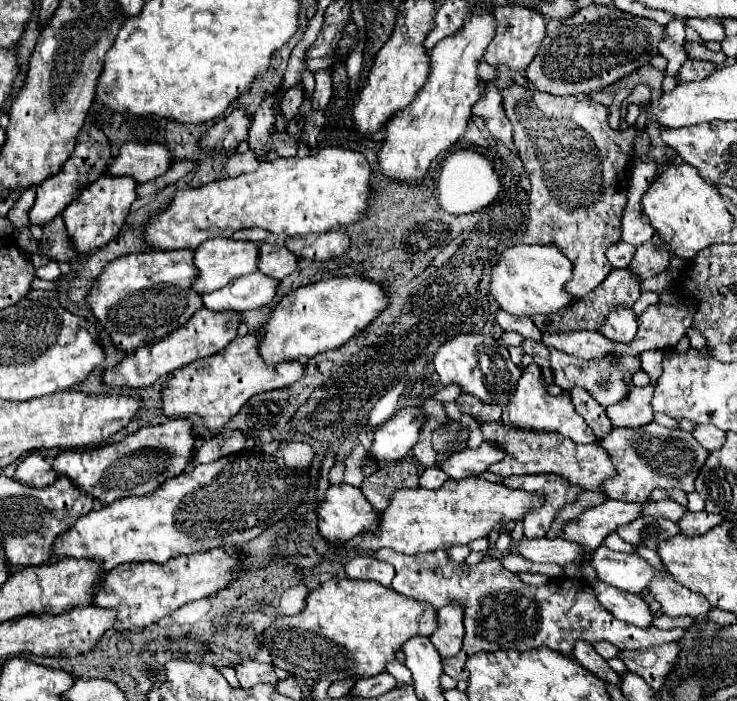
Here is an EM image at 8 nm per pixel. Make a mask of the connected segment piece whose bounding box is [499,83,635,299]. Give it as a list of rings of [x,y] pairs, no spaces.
[[[509,85],[499,91],[503,109],[513,125],[515,145],[531,181],[529,193],[529,225],[523,243],[555,243],[559,251],[573,263],[573,277],[567,281],[567,291],[579,299],[593,291],[611,271],[605,251],[609,245],[621,241],[621,215],[627,201],[629,173],[631,173],[631,147],[635,127],[613,131],[607,121],[607,107],[593,101],[589,95],[555,97],[523,85]]]

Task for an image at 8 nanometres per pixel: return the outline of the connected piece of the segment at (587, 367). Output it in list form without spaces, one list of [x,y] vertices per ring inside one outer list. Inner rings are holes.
[[[523,339],[523,345],[521,349],[531,355],[531,357],[545,357],[549,359],[551,363],[551,369],[553,369],[553,377],[555,377],[555,385],[559,385],[563,391],[569,391],[573,387],[581,387],[585,389],[601,407],[607,407],[607,405],[615,405],[619,401],[623,401],[629,391],[631,391],[631,385],[633,385],[633,375],[641,371],[641,359],[639,357],[631,357],[631,355],[607,355],[607,357],[601,357],[601,359],[589,359],[589,361],[583,361],[583,359],[577,359],[577,357],[571,357],[563,351],[557,351],[557,349],[551,349],[543,343],[535,343],[531,339]]]

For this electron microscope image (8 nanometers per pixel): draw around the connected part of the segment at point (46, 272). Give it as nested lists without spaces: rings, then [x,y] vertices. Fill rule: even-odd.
[[[49,261],[47,265],[43,265],[43,267],[37,267],[37,269],[35,269],[35,277],[39,277],[39,279],[55,281],[55,279],[59,279],[59,275],[61,275],[61,271],[59,271],[57,261]]]

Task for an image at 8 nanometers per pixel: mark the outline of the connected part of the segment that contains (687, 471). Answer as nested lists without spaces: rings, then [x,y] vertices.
[[[655,421],[643,427],[613,427],[599,445],[609,453],[615,465],[615,477],[603,481],[601,491],[609,499],[627,503],[645,503],[653,489],[681,489],[693,493],[695,477],[707,459],[707,451],[691,437],[691,433],[681,429],[669,429],[657,425]]]

